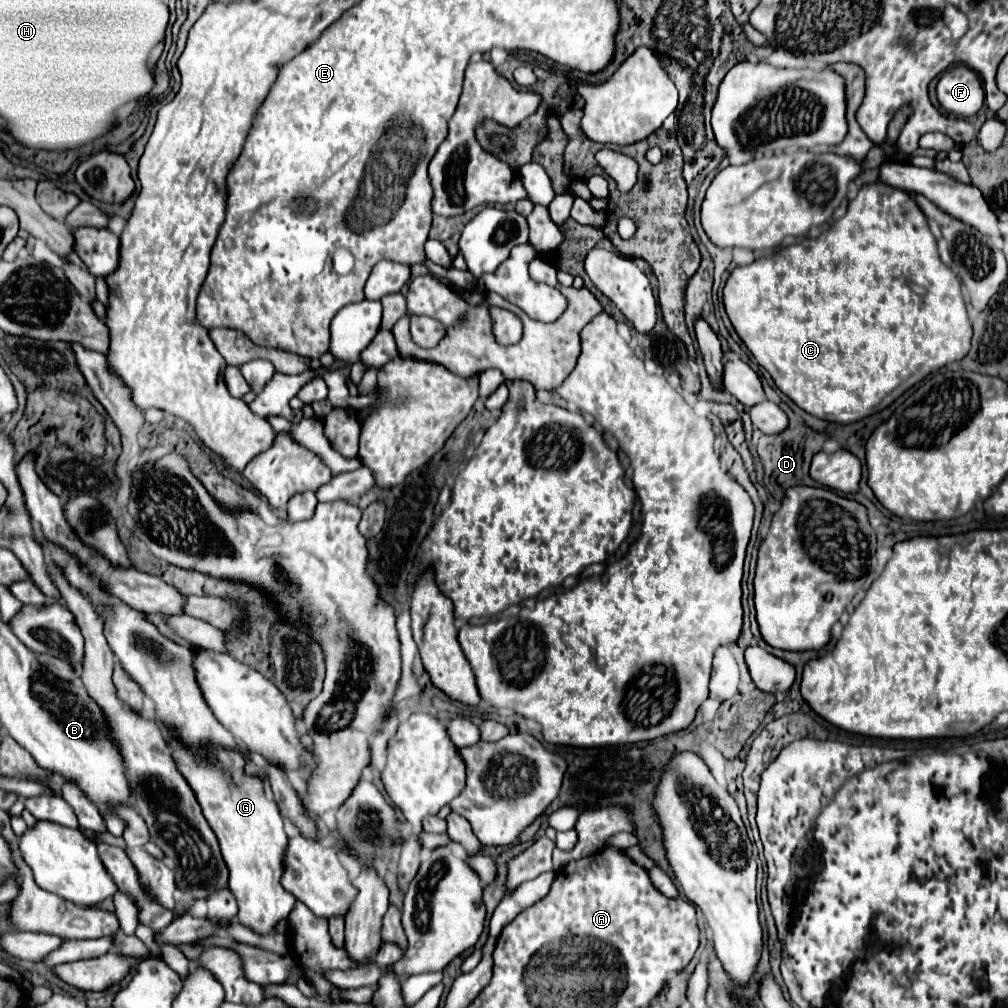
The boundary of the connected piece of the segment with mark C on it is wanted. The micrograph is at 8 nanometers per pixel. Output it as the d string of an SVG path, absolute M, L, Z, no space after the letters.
M881 181L863 185L859 189L857 197L849 203L845 217L835 221L833 227L827 233L823 233L821 237L803 239L801 243L789 245L771 257L759 257L751 265L735 267L723 289L723 303L725 303L725 311L731 319L737 335L747 345L747 349L753 353L755 361L769 371L775 385L789 399L793 399L795 405L799 405L803 411L811 413L813 417L827 419L833 423L855 423L877 411L883 411L897 397L901 397L909 387L919 383L925 375L929 375L935 369L941 369L947 363L963 359L967 355L967 351L971 349L973 329L971 329L971 321L967 317L965 301L961 295L961 281L939 259L935 237L929 231L927 219L925 219L923 211L919 209L919 205L909 197L907 191L895 189L891 185L881 185Z

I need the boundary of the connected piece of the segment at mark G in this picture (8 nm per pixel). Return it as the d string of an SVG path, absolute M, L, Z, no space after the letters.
M167 731L167 743L173 751L179 771L197 795L205 819L215 831L223 859L229 867L229 889L239 905L239 923L259 935L275 933L275 927L289 917L297 899L281 885L283 859L287 851L287 835L283 819L273 799L265 795L263 781L259 777L247 777L243 773L245 759L235 751L221 751L219 757L207 763L195 763Z

